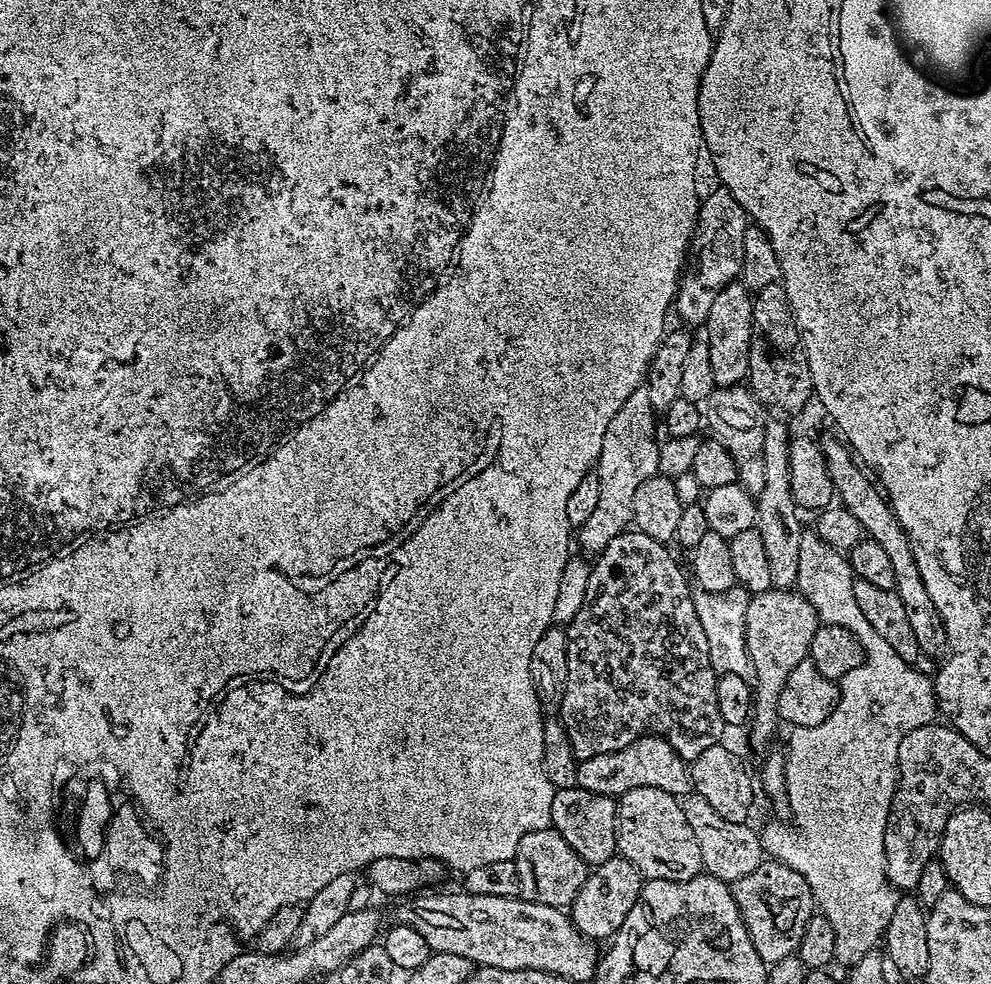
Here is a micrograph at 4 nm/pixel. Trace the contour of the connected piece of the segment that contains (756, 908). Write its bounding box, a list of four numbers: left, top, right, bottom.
[730,859,818,966]

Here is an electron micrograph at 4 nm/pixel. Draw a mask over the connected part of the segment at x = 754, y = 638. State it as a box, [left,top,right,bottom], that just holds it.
[746,591,820,754]

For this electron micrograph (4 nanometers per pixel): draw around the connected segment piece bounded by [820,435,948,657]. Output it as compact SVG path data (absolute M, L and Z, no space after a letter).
M833 436L823 437L820 440L820 449L826 458L826 470L832 479L835 495L844 509L858 518L858 522L864 527L867 539L878 542L878 546L882 546L889 555L890 564L894 566L896 575L894 590L902 598L902 604L906 606L906 614L910 614L910 626L914 629L914 638L918 638L921 653L925 657L943 657L948 651L948 635L944 629L944 623L940 621L940 616L936 612L934 602L930 600L930 594L926 594L922 574L918 574L918 562L914 562L912 544L902 530L898 518L893 514L892 506L888 503L883 491L874 483L873 477L861 467L847 443Z

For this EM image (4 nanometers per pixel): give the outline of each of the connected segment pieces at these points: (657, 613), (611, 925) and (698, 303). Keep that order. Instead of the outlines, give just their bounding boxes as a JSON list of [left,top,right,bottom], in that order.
[[558,530,726,762],[570,854,646,942],[674,186,749,327]]

